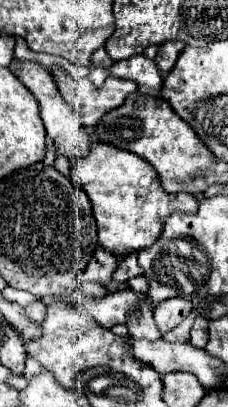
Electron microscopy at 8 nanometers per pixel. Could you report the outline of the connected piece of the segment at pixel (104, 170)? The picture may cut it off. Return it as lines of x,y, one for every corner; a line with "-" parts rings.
93,144
85,158
71,164
70,179
89,194
97,220
99,244
115,256
127,256
149,248
161,236
165,218
171,216
171,212
195,212
199,204
191,194
163,192
159,176
155,176
155,168
151,168
147,160
109,144

